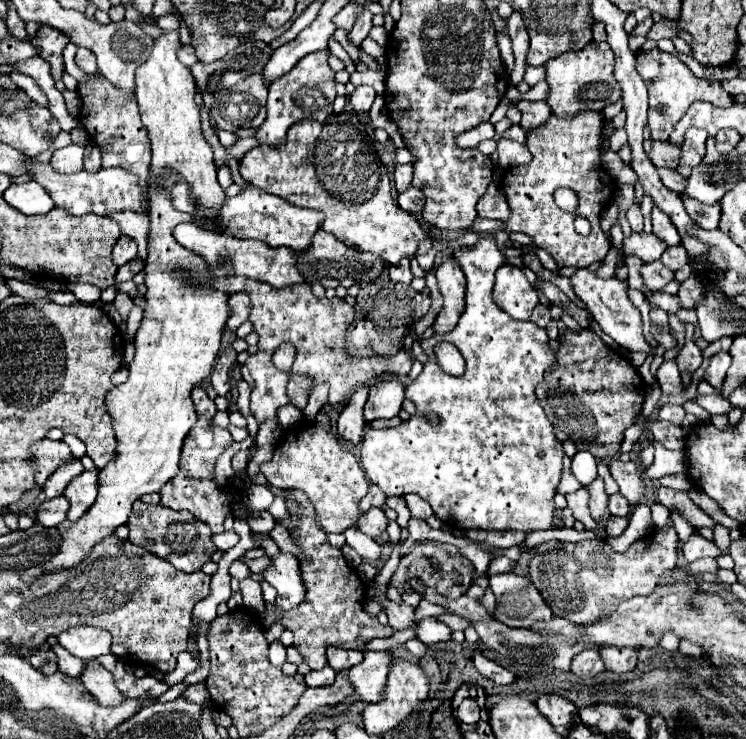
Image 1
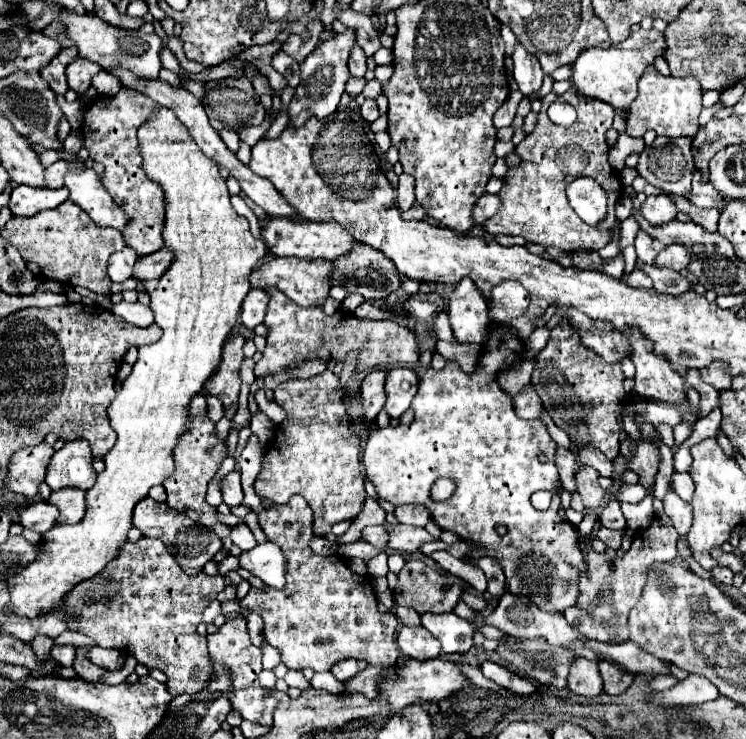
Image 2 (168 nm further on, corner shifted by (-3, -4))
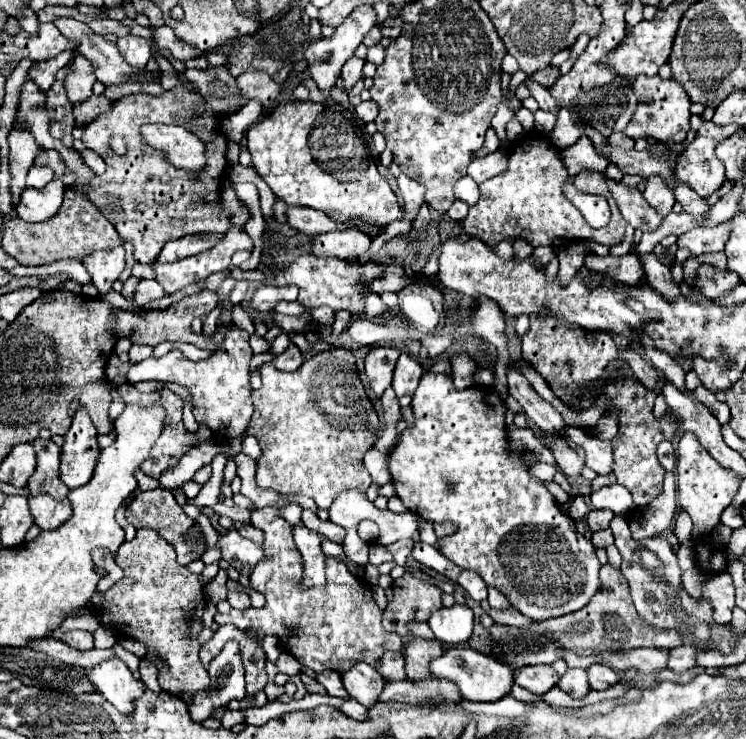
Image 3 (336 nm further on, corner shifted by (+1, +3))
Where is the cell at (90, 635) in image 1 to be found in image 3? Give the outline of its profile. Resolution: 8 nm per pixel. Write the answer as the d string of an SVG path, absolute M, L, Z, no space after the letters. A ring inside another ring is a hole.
M117 655L91 667L91 671L87 671L87 677L93 687L123 713L131 713L135 697L139 697L143 691L143 683L133 679L129 667Z

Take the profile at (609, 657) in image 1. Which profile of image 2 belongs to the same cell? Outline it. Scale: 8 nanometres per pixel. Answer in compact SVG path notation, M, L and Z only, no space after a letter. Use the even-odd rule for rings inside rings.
M601 662L599 672L601 672L601 678L603 678L603 690L607 694L623 694L633 682L631 674L623 672L623 670L617 670L609 662Z

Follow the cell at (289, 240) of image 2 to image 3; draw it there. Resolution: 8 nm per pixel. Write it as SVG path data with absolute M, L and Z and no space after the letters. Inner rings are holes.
M341 229L319 233L311 241L311 253L317 257L339 257L339 259L357 259L371 245L371 235L359 229Z

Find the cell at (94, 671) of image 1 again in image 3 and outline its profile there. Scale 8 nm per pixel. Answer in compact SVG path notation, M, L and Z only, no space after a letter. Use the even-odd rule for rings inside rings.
M87 631L67 633L67 635L63 635L63 641L65 641L69 647L75 647L75 649L79 649L79 651L89 651L89 649L93 649L93 635L87 633Z

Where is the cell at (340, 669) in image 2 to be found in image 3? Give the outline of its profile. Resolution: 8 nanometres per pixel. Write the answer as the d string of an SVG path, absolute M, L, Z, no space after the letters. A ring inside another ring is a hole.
M357 661L341 677L343 677L343 685L347 693L367 707L371 707L377 701L379 693L383 691L383 683L385 683L385 679L375 671L375 667L363 661Z

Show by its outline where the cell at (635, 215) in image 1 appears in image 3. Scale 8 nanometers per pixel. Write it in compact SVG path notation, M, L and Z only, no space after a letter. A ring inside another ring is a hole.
M651 251L651 253L643 253L641 255L641 261L645 265L645 273L647 273L647 283L653 283L655 289L667 293L669 297L679 297L681 291L679 291L679 285L673 283L671 279L671 273L669 273L669 267L665 263L659 261L659 257Z

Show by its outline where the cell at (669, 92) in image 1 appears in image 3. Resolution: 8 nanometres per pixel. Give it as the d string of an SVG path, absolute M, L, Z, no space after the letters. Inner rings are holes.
M659 75L655 77L637 77L633 83L633 91L637 97L637 107L633 113L633 119L625 127L625 135L631 139L637 137L653 137L657 141L667 141L667 143L683 143L689 131L689 107L691 99L683 85L679 85L675 79L661 79Z

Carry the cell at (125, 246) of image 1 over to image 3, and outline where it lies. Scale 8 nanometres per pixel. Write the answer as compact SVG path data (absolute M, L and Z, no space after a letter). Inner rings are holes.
M117 247L113 251L93 253L91 257L87 257L87 261L83 261L83 265L91 273L99 293L105 293L117 281L119 273L125 269L125 249Z

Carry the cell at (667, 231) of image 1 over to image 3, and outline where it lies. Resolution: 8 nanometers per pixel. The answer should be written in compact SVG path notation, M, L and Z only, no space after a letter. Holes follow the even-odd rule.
M651 177L651 181L647 181L643 197L653 209L657 209L657 213L663 213L663 215L669 215L675 205L675 199L671 197L671 189L667 189L667 185L663 185L663 181L655 181L655 177Z

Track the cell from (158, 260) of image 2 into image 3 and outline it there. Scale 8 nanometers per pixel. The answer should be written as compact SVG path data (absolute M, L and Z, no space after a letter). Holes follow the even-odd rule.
M195 233L195 235L185 235L181 239L167 241L161 253L157 255L155 263L175 263L179 259L207 251L215 245L215 241L219 241L219 237L223 235L221 233L219 235L217 233Z

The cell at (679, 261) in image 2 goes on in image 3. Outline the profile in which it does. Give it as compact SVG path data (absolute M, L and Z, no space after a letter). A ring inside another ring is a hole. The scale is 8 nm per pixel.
M727 223L717 225L713 229L691 229L677 239L679 249L687 249L691 257L711 253L711 251L723 251L723 245L729 237Z

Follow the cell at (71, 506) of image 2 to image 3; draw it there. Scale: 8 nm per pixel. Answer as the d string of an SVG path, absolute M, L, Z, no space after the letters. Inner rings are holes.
M49 493L31 495L29 497L29 507L31 507L31 513L35 517L35 525L39 529L45 529L45 531L59 527L73 513L71 503L69 503L67 497L63 501L57 501Z

